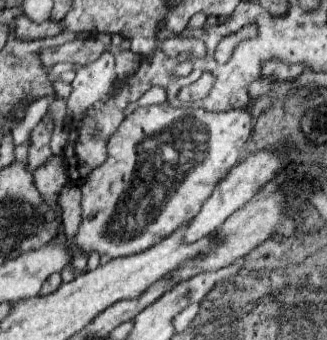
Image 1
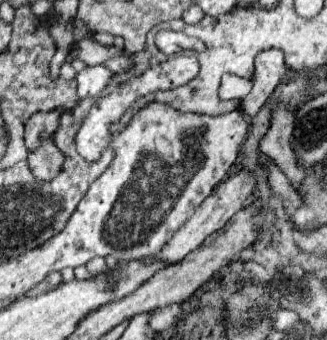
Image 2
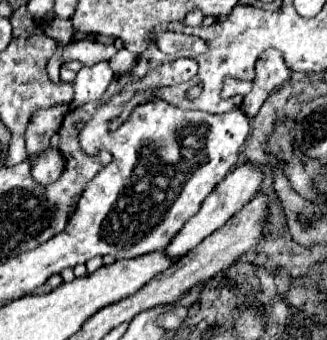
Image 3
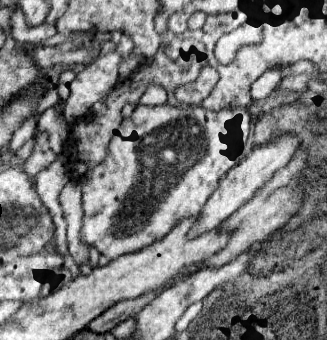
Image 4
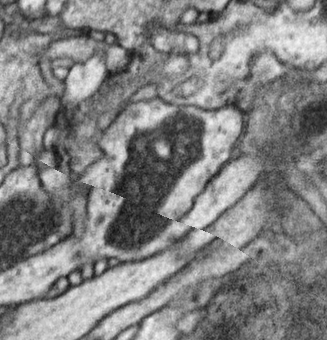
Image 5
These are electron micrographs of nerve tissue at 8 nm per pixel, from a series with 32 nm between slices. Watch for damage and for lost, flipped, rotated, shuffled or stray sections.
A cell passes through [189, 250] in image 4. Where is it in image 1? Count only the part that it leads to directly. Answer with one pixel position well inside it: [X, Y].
[38, 325]

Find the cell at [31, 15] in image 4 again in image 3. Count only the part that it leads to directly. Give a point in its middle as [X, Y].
[42, 7]

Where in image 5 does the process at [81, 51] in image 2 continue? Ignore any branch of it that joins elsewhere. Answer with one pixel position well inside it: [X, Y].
[80, 48]

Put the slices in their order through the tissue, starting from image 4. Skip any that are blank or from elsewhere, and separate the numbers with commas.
4, 1, 5, 3, 2

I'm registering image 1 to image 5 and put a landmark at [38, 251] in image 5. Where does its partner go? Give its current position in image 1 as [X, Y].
[31, 248]

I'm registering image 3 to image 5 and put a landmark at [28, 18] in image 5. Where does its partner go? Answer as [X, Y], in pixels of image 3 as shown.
[35, 21]

